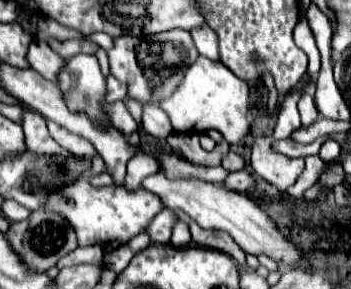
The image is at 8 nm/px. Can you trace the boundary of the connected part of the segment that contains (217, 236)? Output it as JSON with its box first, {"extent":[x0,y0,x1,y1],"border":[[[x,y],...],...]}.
{"extent":[190,221,246,265],"border":[[[192,221],[192,223],[190,223],[190,233],[192,233],[194,243],[200,243],[200,245],[204,245],[204,247],[212,247],[212,249],[224,251],[224,253],[228,253],[230,257],[234,257],[240,265],[246,265],[246,261],[244,261],[244,251],[242,251],[242,249],[236,245],[236,241],[234,241],[230,235],[226,235],[224,231],[216,231],[216,229],[206,231],[206,229],[202,229],[200,225],[196,225],[196,223]]]}

